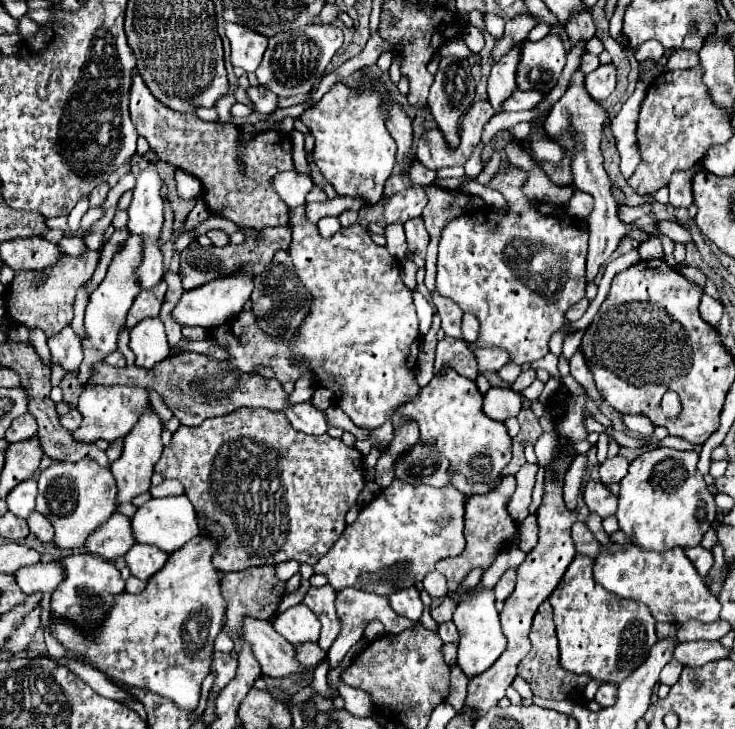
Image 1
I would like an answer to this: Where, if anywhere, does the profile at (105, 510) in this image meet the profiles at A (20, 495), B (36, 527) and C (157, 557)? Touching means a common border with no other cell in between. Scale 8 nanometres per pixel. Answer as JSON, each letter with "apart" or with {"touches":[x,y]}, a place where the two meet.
{"A":{"touches":[36,494]},"B":{"touches":[48,521]},"C":"apart"}

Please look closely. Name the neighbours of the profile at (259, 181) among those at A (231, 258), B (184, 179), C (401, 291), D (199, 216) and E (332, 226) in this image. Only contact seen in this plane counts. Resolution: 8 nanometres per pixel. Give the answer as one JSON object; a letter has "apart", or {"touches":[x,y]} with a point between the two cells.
{"A":{"touches":[273,226]},"B":{"touches":[192,175]},"C":{"touches":[287,216]},"D":{"touches":[207,206]},"E":"apart"}

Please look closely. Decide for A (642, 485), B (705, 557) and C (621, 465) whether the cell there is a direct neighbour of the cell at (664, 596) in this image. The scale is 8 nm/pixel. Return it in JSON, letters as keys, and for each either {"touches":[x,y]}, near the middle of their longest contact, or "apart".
{"A":{"touches":[657,551]},"B":{"touches":[693,565]},"C":"apart"}

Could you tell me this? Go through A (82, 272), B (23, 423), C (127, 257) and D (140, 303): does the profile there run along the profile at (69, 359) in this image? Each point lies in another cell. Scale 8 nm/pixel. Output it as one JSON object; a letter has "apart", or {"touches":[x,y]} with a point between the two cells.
{"A":{"touches":[59,331]},"B":"apart","C":{"touches":[83,356]},"D":"apart"}

